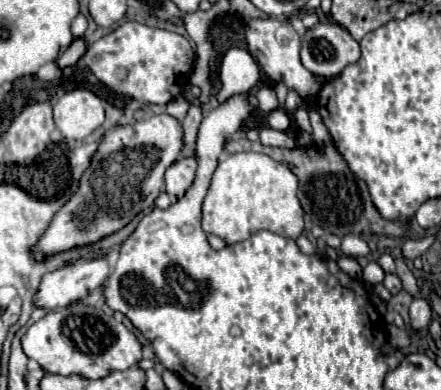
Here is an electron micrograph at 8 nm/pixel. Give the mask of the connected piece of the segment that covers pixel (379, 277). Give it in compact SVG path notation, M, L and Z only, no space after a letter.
M368 262L368 266L364 268L364 280L370 284L378 284L384 280L384 270L376 262Z

